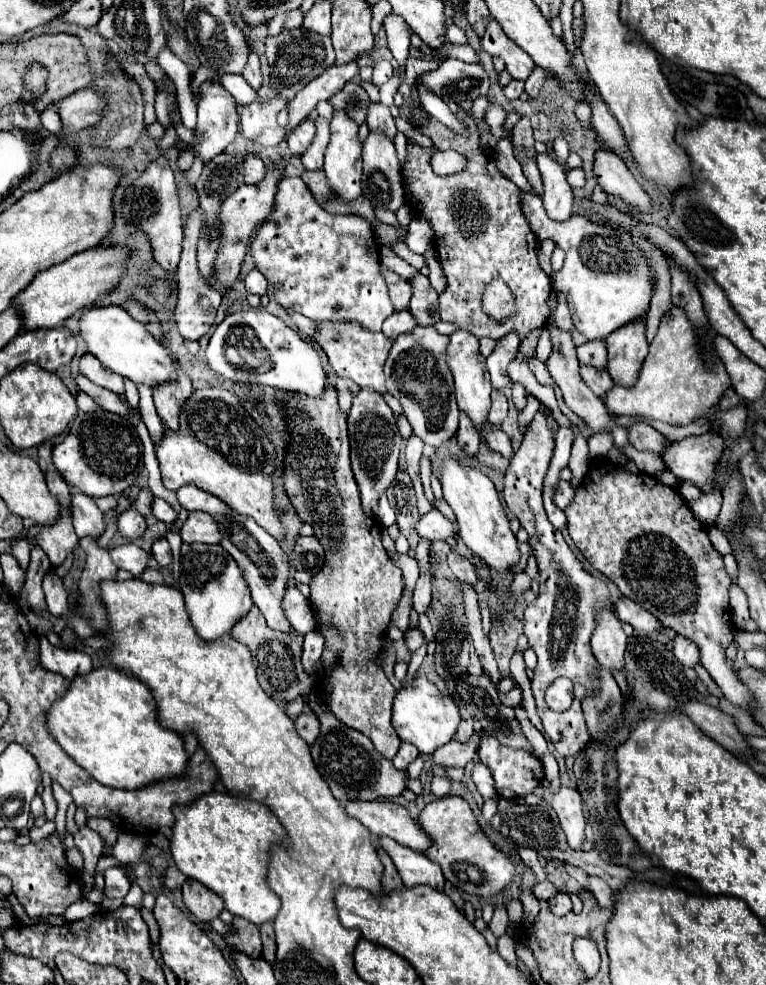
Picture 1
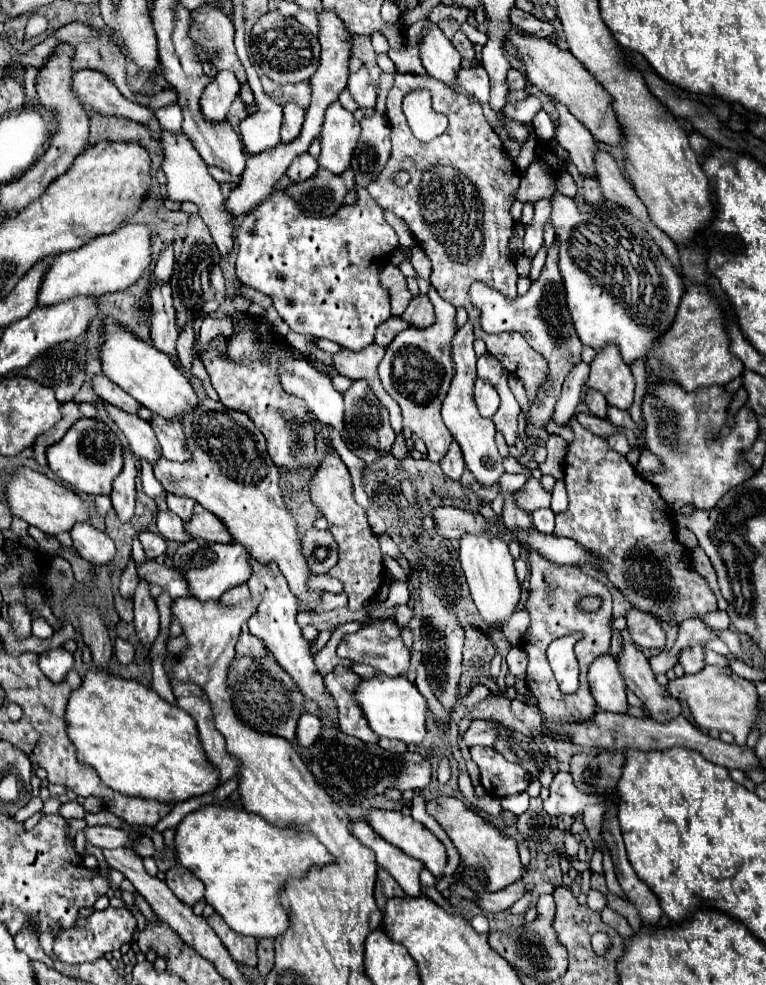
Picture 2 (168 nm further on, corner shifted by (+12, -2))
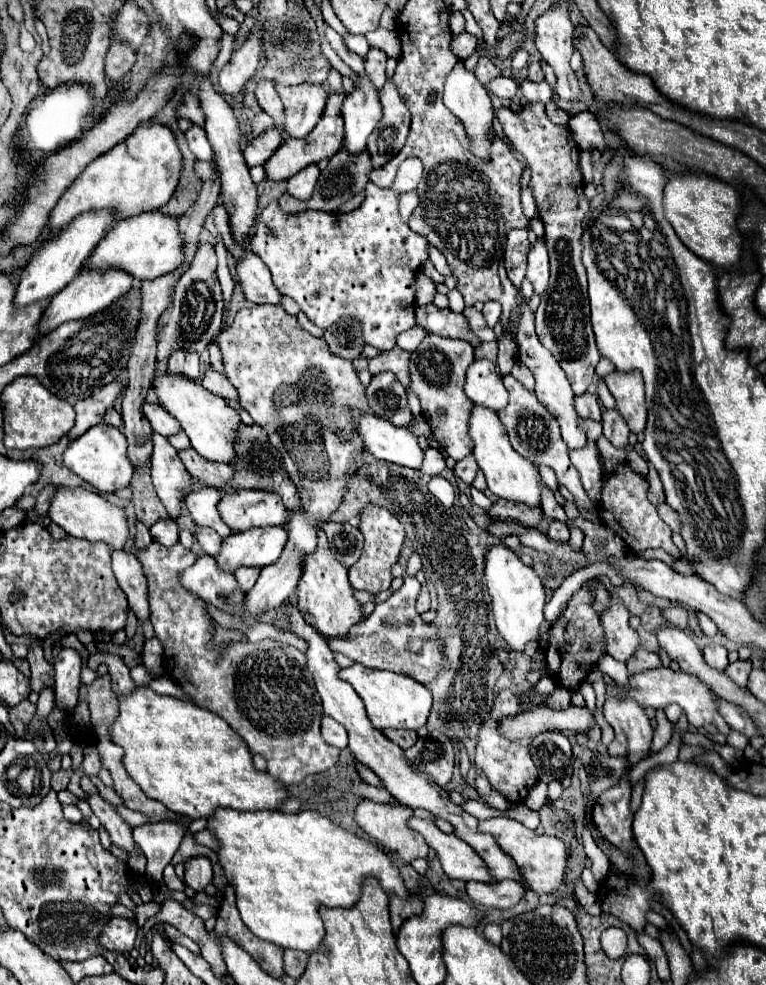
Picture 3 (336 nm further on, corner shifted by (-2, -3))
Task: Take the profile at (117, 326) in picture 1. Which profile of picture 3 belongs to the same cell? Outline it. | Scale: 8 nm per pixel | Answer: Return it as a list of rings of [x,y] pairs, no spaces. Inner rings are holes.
[[[160,377],[154,381],[154,391],[162,403],[162,407],[172,413],[184,433],[190,439],[190,445],[196,449],[198,455],[202,455],[208,461],[218,461],[218,463],[226,463],[226,465],[236,465],[238,463],[238,453],[234,451],[234,443],[236,443],[236,431],[242,425],[240,415],[236,413],[236,409],[232,409],[222,397],[208,393],[202,385],[194,383],[194,381],[186,381],[186,377]]]

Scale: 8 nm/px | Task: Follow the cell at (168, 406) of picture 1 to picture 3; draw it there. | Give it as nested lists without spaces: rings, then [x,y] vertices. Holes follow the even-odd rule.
[[[192,447],[186,451],[180,451],[180,459],[196,481],[200,481],[212,489],[218,489],[220,493],[234,493],[234,489],[230,487],[234,469],[230,469],[230,465],[206,461],[204,457],[198,457],[198,453],[194,453]]]

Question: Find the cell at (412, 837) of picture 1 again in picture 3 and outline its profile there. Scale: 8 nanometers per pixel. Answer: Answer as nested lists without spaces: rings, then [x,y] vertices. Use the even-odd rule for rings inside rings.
[[[410,817],[408,825],[410,825],[410,829],[422,833],[426,843],[432,849],[436,849],[440,863],[442,863],[442,869],[448,877],[462,879],[462,881],[474,879],[474,881],[482,881],[482,883],[494,883],[496,881],[492,877],[490,869],[486,867],[486,863],[482,861],[482,857],[478,853],[474,853],[474,849],[470,849],[470,845],[466,845],[456,835],[442,833],[434,825],[434,821]]]

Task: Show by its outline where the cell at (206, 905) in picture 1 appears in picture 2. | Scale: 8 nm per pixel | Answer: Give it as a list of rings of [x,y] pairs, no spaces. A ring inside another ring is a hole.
[[[180,864],[166,872],[166,884],[176,894],[176,898],[180,898],[190,908],[204,898],[204,884],[200,884],[200,880],[196,880],[196,876],[192,876],[186,868],[180,868]]]

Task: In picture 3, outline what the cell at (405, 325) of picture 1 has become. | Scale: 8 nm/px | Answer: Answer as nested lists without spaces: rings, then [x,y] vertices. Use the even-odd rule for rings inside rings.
[[[416,325],[414,329],[408,329],[408,331],[400,333],[396,343],[398,343],[402,349],[406,349],[406,351],[410,351],[410,353],[412,353],[412,351],[422,343],[422,339],[424,339],[426,335],[428,335],[428,333],[426,333],[422,327],[418,327],[418,325]]]

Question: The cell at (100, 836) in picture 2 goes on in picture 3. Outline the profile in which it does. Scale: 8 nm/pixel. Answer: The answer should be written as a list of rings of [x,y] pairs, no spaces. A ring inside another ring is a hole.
[[[174,821],[146,823],[134,829],[134,841],[148,859],[146,875],[150,881],[162,881],[162,871],[172,861],[186,831],[186,825]]]

